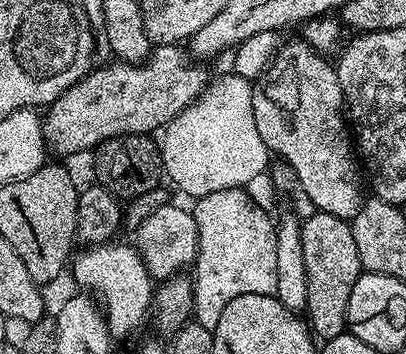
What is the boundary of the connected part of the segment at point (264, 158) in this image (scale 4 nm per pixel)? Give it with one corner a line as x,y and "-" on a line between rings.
228,73
208,84
203,93
185,111
164,126
159,141
164,174
172,183
193,199
229,188
244,188
254,176
268,170
271,152
257,133
253,118
252,82
234,73

